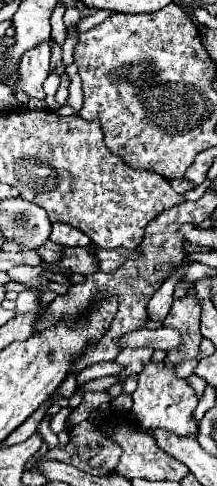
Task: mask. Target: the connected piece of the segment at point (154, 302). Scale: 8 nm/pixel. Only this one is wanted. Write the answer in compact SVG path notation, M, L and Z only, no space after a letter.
M184 268L176 270L176 272L160 286L160 290L150 298L150 304L148 304L148 318L150 318L150 320L160 320L160 322L162 322L162 320L166 318L166 314L170 312L170 306L172 306L172 302L174 302L174 286L176 286L180 274L184 274Z

